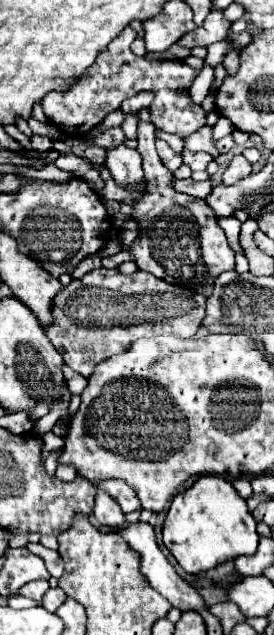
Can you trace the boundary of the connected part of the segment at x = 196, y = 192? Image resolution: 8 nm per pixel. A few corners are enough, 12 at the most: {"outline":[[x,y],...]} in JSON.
{"outline":[[176,180],[176,190],[206,200],[212,182]]}

